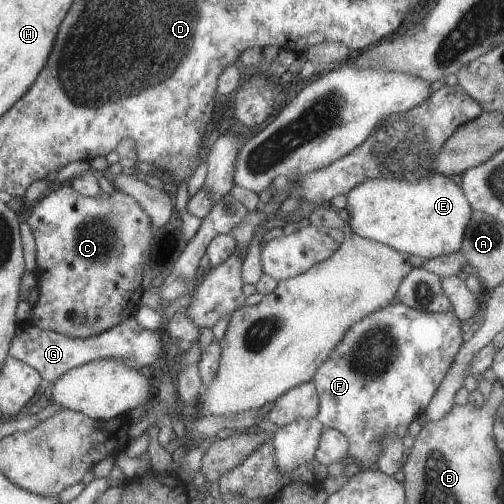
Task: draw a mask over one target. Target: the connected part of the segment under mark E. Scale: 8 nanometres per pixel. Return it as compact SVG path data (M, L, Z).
M435 172L413 182L393 178L365 180L353 186L345 196L347 222L355 234L423 260L460 250L472 212L461 187Z

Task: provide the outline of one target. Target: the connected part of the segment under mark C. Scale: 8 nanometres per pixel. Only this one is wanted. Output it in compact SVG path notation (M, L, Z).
M73 186L43 197L32 210L28 224L34 234L39 272L39 300L34 305L33 322L43 330L55 331L74 339L84 339L127 321L137 310L141 296L141 266L148 265L147 250L153 228L145 210L128 194L114 189L111 194L85 196Z

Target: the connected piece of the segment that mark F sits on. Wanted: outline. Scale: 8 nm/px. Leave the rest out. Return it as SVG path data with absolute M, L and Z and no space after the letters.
M401 302L389 304L383 308L383 310L376 310L375 312L371 312L371 314L366 314L359 322L355 322L355 324L349 326L349 330L345 330L341 342L338 342L337 346L329 352L329 358L326 358L325 362L315 370L315 374L310 381L316 388L318 398L318 413L316 418L323 424L323 427L338 430L339 433L347 438L348 460L357 460L363 468L366 468L368 465L376 463L377 458L379 458L379 438L403 437L405 432L407 432L409 422L414 418L418 418L423 413L423 410L425 410L425 407L429 404L429 400L431 400L431 397L435 394L437 386L439 386L439 383L443 380L446 370L449 370L449 366L451 366L451 362L453 362L453 357L461 346L462 331L463 328L459 324L459 320L453 310L428 313L409 308Z

